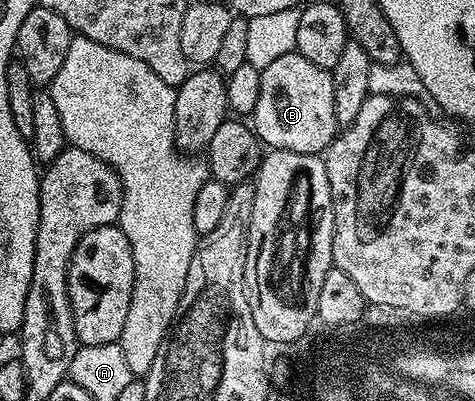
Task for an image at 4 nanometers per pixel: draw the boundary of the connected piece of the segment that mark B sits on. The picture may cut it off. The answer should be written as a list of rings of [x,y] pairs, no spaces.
[[[296,52],[279,56],[261,71],[259,104],[253,109],[251,125],[262,143],[275,150],[315,155],[328,150],[339,133],[332,73]]]

